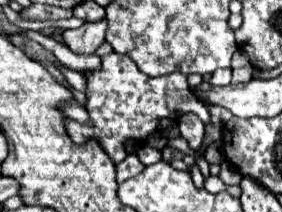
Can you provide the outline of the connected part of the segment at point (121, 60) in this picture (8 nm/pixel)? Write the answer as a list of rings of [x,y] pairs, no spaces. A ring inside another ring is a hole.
[[[118,53],[102,57],[102,69],[92,71],[92,75],[88,75],[86,97],[88,97],[86,109],[90,113],[92,125],[82,125],[78,121],[68,119],[66,129],[74,143],[98,139],[114,163],[120,163],[126,157],[124,141],[134,139],[142,143],[152,131],[158,129],[160,117],[178,119],[184,113],[192,111],[206,125],[210,123],[208,107],[190,93],[184,73],[170,73],[168,77],[148,77],[136,67],[136,63],[130,57]]]

